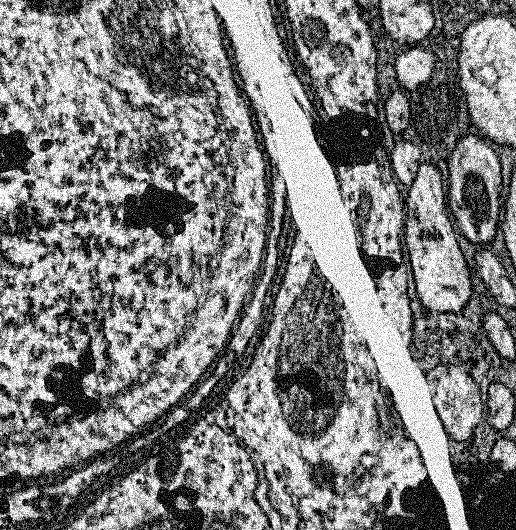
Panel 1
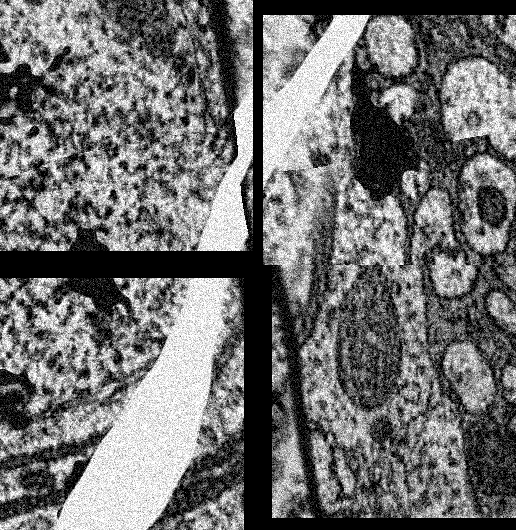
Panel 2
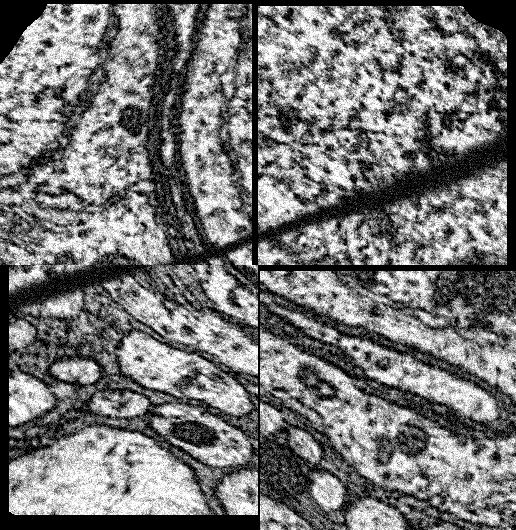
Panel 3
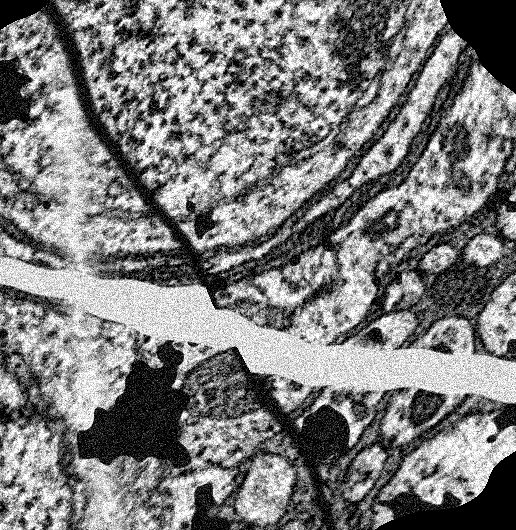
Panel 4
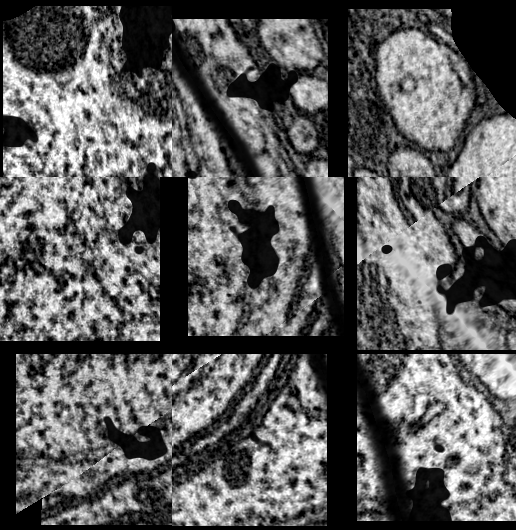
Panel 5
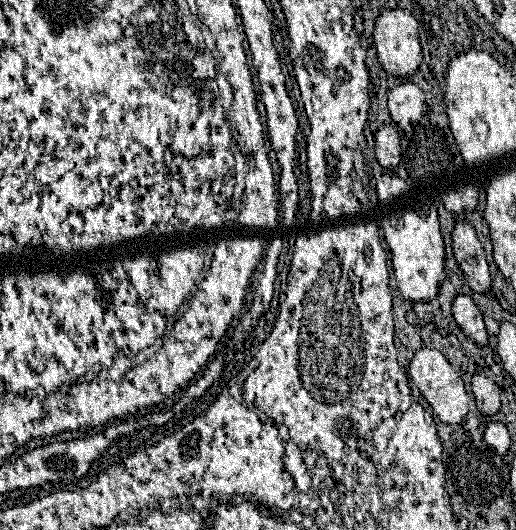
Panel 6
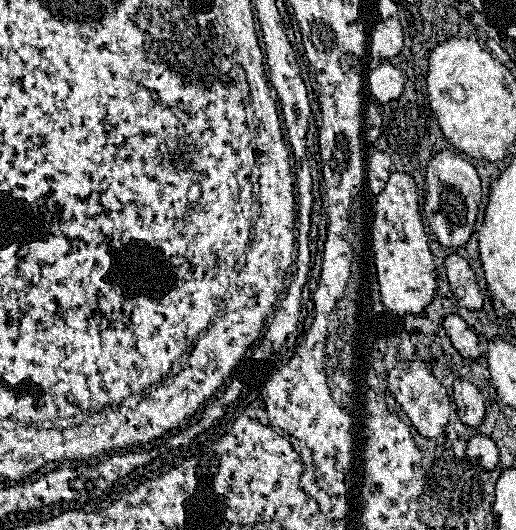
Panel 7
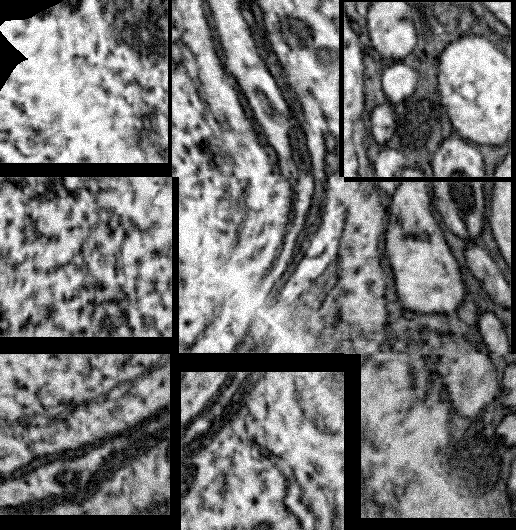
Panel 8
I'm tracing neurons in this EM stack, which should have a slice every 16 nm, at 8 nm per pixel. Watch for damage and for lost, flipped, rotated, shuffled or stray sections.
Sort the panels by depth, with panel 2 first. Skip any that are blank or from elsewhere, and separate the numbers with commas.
2, 6, 4, 3, 8, 1, 7, 5

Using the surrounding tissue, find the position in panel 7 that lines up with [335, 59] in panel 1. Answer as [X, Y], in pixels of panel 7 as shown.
[343, 68]

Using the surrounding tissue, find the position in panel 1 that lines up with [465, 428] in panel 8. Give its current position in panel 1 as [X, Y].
[460, 453]

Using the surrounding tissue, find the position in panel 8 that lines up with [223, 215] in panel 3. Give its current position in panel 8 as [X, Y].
[228, 324]

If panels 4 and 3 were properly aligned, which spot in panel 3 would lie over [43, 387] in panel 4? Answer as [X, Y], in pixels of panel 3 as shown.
[88, 113]

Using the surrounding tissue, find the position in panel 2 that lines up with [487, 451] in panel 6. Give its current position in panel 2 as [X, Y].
[512, 440]

